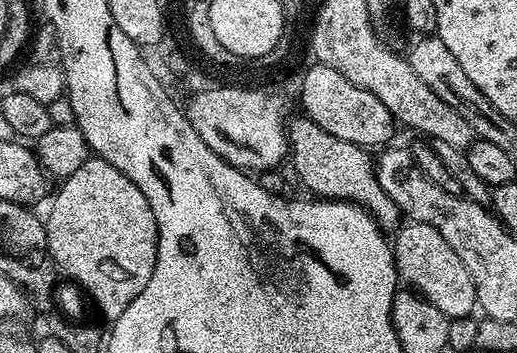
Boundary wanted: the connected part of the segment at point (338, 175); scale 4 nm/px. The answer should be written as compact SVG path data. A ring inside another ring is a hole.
M298 118L292 123L290 120L287 127L289 159L290 162L295 162L295 171L299 174L300 181L311 190L308 192L320 199L340 199L342 203L355 203L370 213L380 228L398 228L401 212L377 181L372 152L349 141L341 141L341 137L333 137L333 133L325 133L325 129L321 129L321 125L312 119Z

